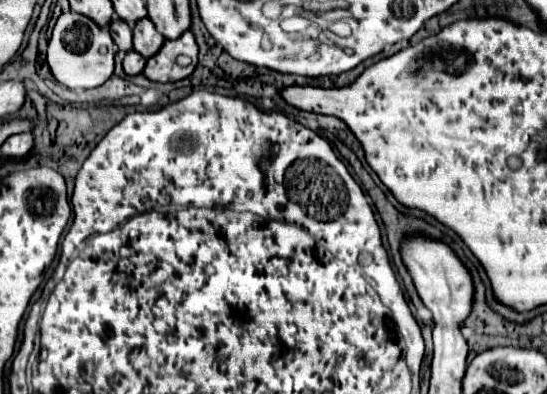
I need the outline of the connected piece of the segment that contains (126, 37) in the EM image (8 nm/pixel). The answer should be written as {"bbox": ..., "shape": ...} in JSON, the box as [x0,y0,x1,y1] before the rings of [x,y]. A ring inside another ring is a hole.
{"bbox":[108,19,132,53],"shape":[[[114,19],[108,29],[110,29],[110,35],[120,51],[124,51],[124,53],[132,51],[132,29],[128,25],[124,25],[124,21]]]}

